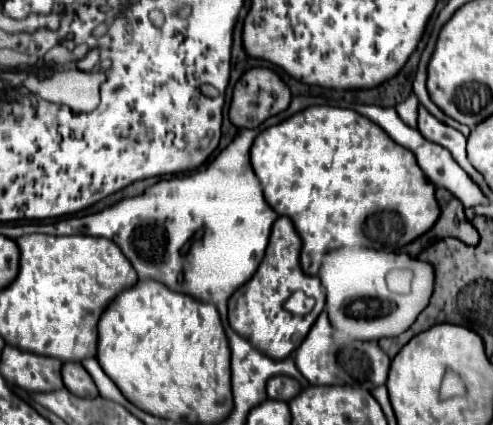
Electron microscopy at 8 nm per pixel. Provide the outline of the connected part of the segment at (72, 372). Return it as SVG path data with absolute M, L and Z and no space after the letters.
M78 362L62 364L62 380L64 380L64 386L70 392L74 392L76 396L86 396L86 398L98 396L98 390L96 390L90 374Z

